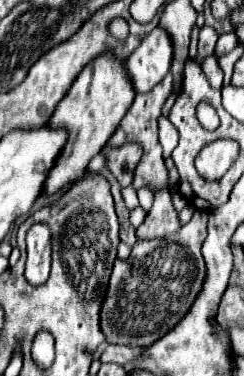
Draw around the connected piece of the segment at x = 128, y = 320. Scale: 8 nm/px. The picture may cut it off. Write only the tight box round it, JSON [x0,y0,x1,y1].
[99,211,207,347]

